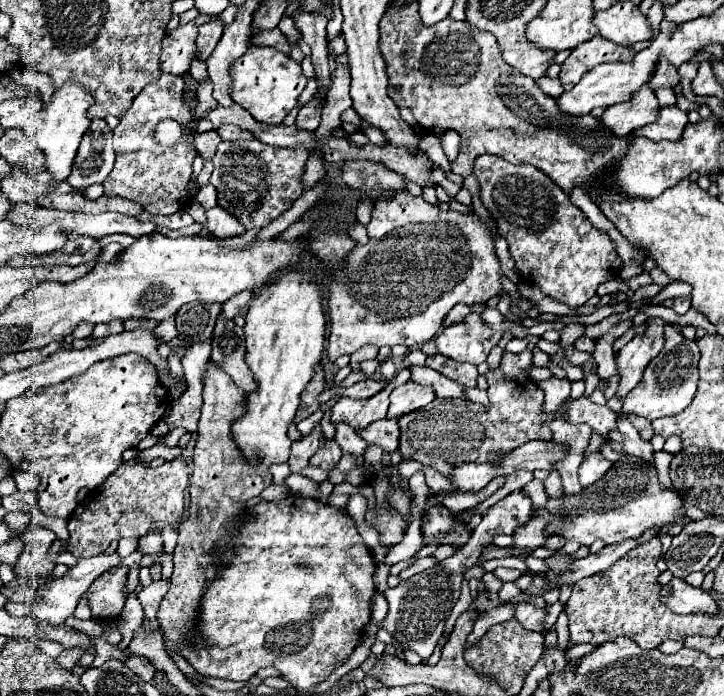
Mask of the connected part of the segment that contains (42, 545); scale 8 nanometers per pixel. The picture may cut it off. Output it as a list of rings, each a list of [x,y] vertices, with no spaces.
[[[31,525],[21,535],[21,539],[25,541],[25,549],[15,563],[15,573],[31,579],[33,581],[31,585],[35,589],[39,589],[41,585],[47,583],[47,579],[51,577],[51,571],[55,567],[55,563],[51,563],[47,559],[47,551],[49,551],[51,543],[55,541],[55,533],[41,525]]]

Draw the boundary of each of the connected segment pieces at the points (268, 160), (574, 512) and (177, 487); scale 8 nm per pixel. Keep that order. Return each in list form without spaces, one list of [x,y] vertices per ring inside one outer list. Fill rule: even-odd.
[[[221,141],[217,147],[217,153],[213,157],[213,173],[211,173],[211,185],[215,185],[219,193],[219,205],[227,209],[231,215],[235,215],[245,229],[253,227],[265,227],[273,219],[277,219],[281,213],[285,213],[301,193],[299,177],[303,173],[303,165],[307,161],[307,151],[303,147],[261,147],[257,153],[245,151],[243,147],[227,147],[227,141]]]
[[[625,455],[591,487],[585,487],[581,495],[563,495],[561,499],[549,499],[543,509],[533,509],[533,519],[515,531],[513,547],[531,551],[545,543],[547,535],[563,535],[565,539],[591,545],[595,539],[619,543],[625,537],[641,537],[645,529],[661,529],[665,525],[685,521],[685,503],[675,487],[661,487],[657,469],[653,463],[641,463],[633,455]]]
[[[183,457],[165,461],[161,467],[139,467],[121,463],[117,471],[77,505],[71,513],[67,529],[67,551],[77,557],[93,557],[103,553],[115,539],[143,537],[161,533],[165,527],[179,527],[185,513],[185,489],[189,484],[188,463]]]

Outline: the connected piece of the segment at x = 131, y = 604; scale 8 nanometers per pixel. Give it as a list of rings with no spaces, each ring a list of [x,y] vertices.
[[[138,585],[137,589],[135,589],[133,593],[129,594],[117,623],[119,624],[118,629],[121,632],[124,632],[123,641],[117,645],[117,647],[121,647],[121,649],[125,649],[125,647],[129,645],[133,633],[139,629],[143,622],[144,612],[137,598],[137,593],[141,591],[140,588],[142,589],[143,587]]]

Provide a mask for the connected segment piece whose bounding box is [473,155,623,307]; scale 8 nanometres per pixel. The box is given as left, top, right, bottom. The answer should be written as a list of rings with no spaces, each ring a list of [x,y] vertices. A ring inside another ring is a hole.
[[[479,155],[473,163],[473,175],[481,185],[483,205],[495,219],[499,235],[509,243],[521,279],[537,285],[543,295],[579,307],[595,295],[601,283],[619,275],[623,261],[609,235],[595,229],[585,213],[569,201],[569,195],[555,187],[543,171],[507,163],[497,155]]]

